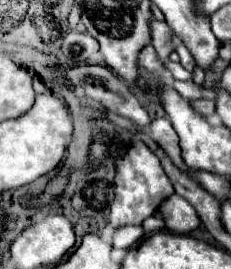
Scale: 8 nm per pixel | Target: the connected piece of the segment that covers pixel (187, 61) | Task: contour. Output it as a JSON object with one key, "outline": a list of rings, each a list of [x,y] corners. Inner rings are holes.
{"outline":[[[179,44],[179,46],[177,46],[177,54],[179,54],[179,58],[181,58],[181,60],[179,60],[181,66],[193,74],[193,70],[195,70],[195,60],[193,60],[191,52],[189,52],[183,44]]]}

